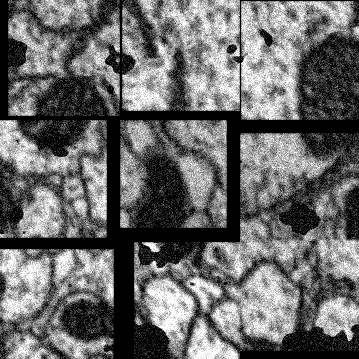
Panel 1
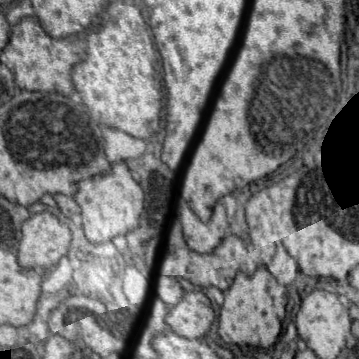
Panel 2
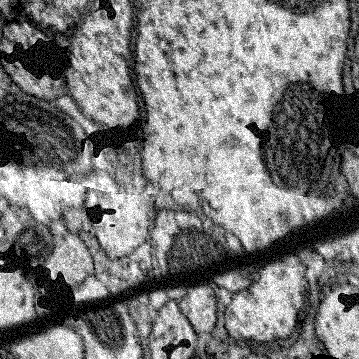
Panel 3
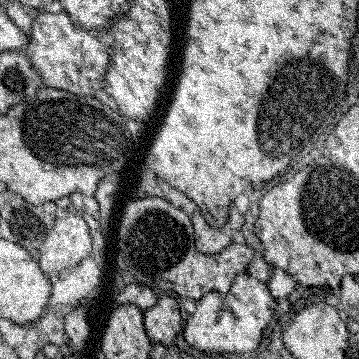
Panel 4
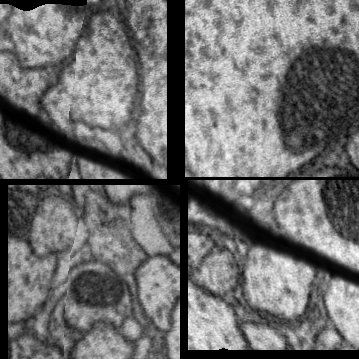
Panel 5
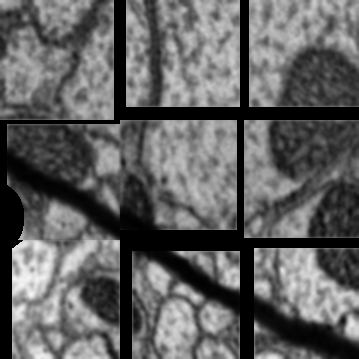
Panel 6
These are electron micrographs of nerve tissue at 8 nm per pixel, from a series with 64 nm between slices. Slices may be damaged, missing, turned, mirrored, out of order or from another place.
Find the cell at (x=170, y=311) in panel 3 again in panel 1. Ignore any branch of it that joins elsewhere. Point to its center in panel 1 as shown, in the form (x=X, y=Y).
(x=171, y=307)

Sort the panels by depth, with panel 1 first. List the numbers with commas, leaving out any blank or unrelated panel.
1, 5, 2, 6, 4, 3

